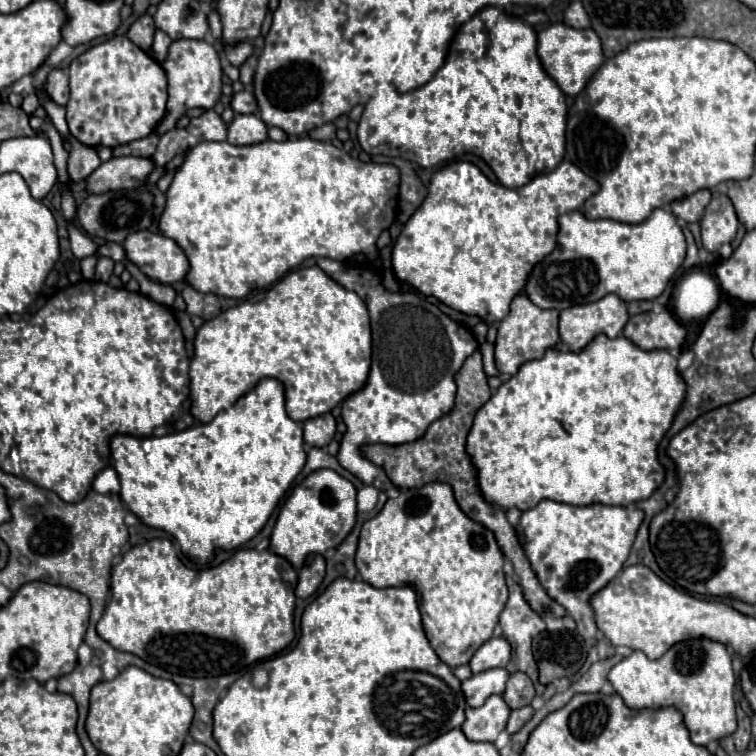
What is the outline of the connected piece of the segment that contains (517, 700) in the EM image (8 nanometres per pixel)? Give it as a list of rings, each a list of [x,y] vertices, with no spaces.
[[[516,671],[516,673],[512,673],[512,677],[506,685],[506,693],[502,697],[504,697],[504,701],[508,703],[510,709],[518,709],[518,707],[530,705],[534,695],[536,695],[536,691],[534,691],[530,677],[526,673]]]

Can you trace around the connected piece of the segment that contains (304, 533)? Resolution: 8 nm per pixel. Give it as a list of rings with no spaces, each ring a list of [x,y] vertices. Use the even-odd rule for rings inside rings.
[[[318,469],[310,473],[286,499],[276,519],[270,549],[286,557],[292,567],[298,571],[310,553],[326,553],[332,547],[338,547],[356,523],[356,487],[334,473],[332,469]]]

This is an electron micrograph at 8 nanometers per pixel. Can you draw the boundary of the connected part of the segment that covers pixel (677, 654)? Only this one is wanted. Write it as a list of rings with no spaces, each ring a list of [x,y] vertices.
[[[706,637],[686,639],[672,645],[660,659],[648,659],[642,651],[632,651],[620,663],[616,663],[608,681],[630,709],[658,709],[676,707],[684,715],[684,723],[692,735],[692,741],[706,745],[714,739],[722,739],[736,729],[734,711],[734,669],[732,651],[720,641]]]

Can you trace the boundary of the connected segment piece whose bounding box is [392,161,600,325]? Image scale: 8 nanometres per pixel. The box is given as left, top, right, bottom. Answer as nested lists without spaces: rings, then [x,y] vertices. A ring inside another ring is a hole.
[[[456,161],[434,171],[428,189],[424,203],[404,225],[392,249],[394,273],[400,281],[410,283],[420,293],[434,295],[448,307],[466,315],[476,315],[486,325],[494,325],[506,317],[510,301],[524,289],[530,269],[554,251],[558,217],[582,209],[584,201],[594,195],[600,185],[574,163],[564,161],[552,173],[538,175],[518,189],[508,189],[490,181],[474,163]]]

